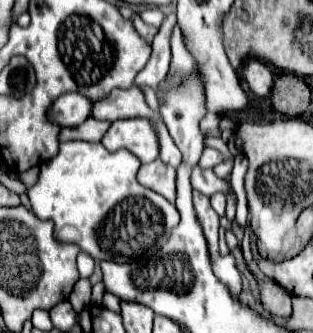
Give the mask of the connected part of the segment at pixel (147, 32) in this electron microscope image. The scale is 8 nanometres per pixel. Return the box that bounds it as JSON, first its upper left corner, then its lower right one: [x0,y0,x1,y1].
[133,16,157,42]

